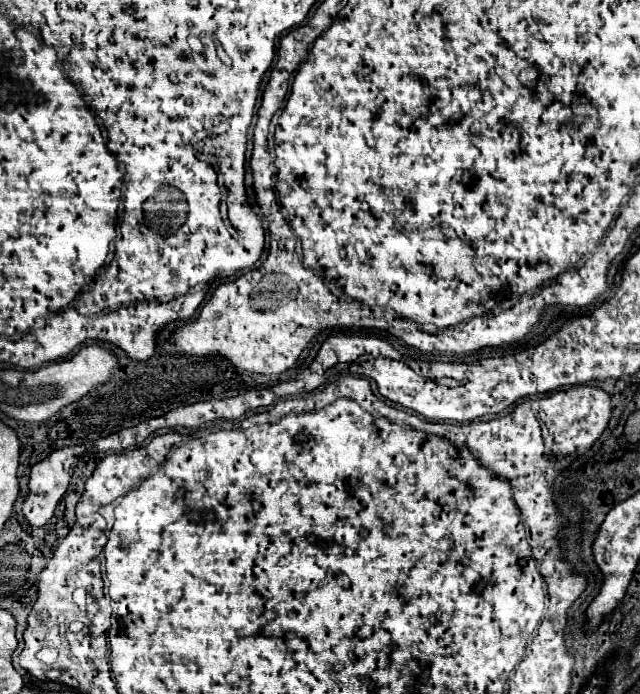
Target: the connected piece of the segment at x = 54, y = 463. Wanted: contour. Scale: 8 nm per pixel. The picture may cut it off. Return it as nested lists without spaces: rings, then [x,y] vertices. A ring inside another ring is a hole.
[[[75,445],[75,447],[65,447],[65,449],[59,449],[59,451],[53,451],[47,459],[43,459],[41,463],[33,465],[31,469],[31,475],[29,475],[29,493],[23,501],[23,517],[29,525],[33,527],[43,527],[49,523],[49,519],[53,517],[53,511],[59,503],[59,499],[65,495],[67,487],[69,487],[69,481],[71,481],[71,475],[73,475],[73,469],[77,465],[77,459],[83,455],[85,447],[83,445]]]

